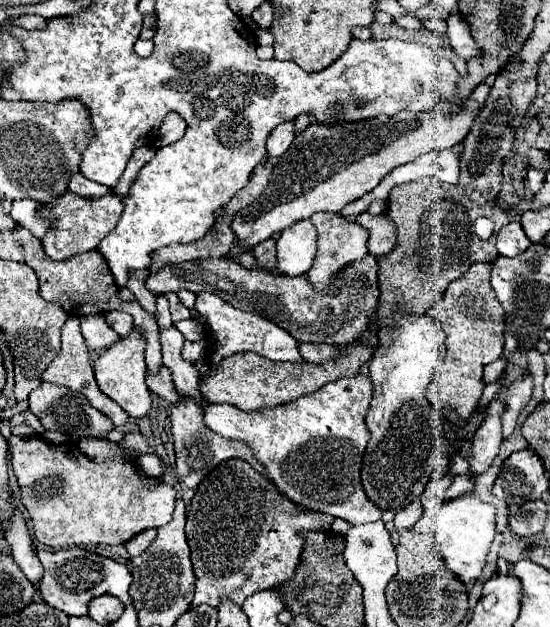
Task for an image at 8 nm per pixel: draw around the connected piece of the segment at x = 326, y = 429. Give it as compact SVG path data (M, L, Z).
M356 375L350 379L332 381L320 387L318 391L304 395L292 403L268 407L254 413L240 411L232 405L208 405L204 409L204 423L222 437L240 439L248 443L254 449L256 459L268 469L270 481L278 487L282 495L286 495L296 505L332 517L340 517L350 525L362 525L378 521L382 517L382 511L368 501L360 483L362 455L368 443L368 427L364 427L364 415L368 411L370 399L372 399L370 379L364 379L364 375Z

